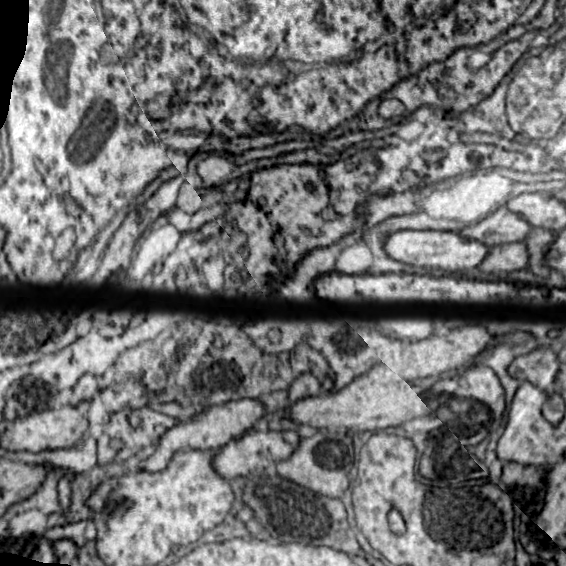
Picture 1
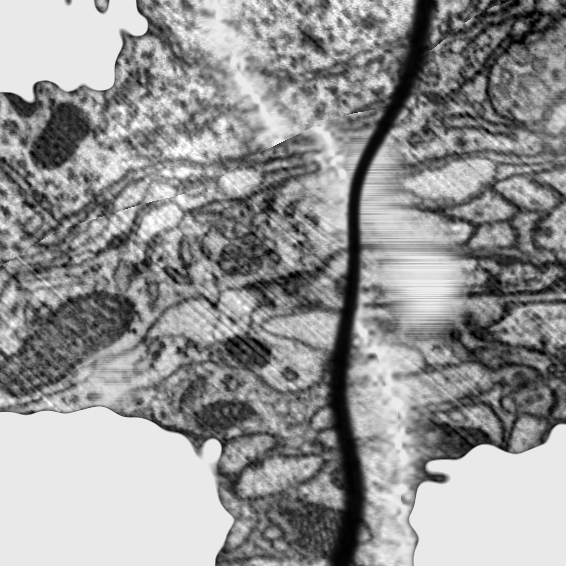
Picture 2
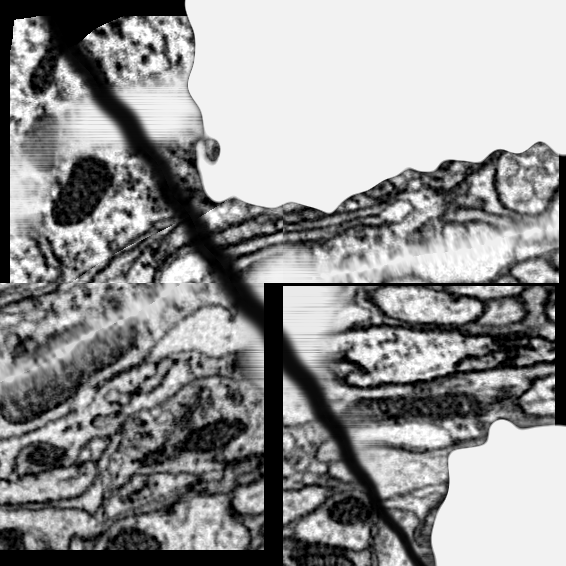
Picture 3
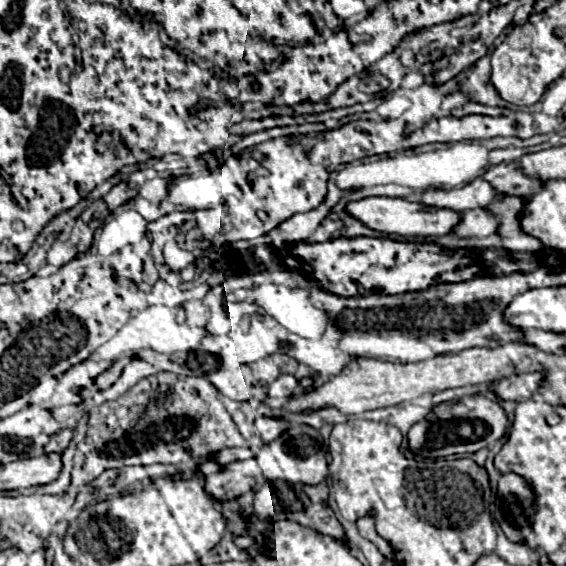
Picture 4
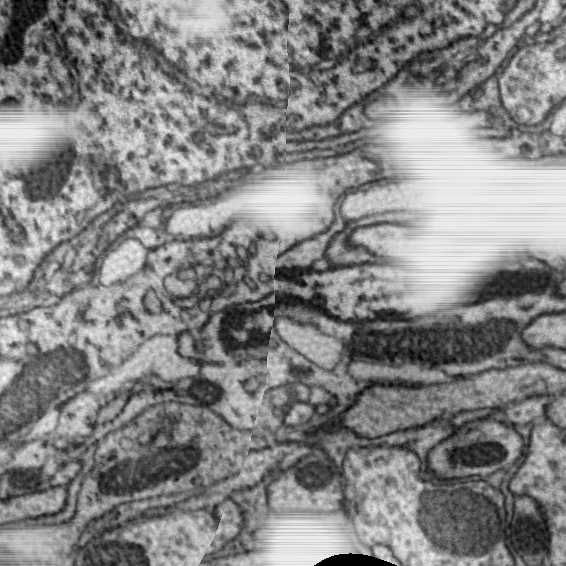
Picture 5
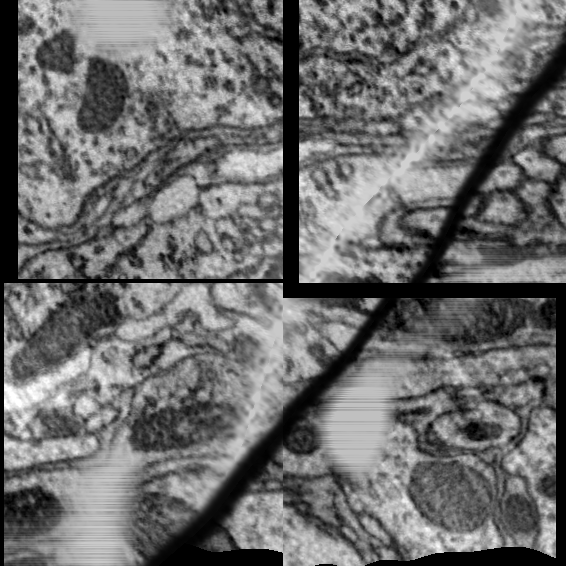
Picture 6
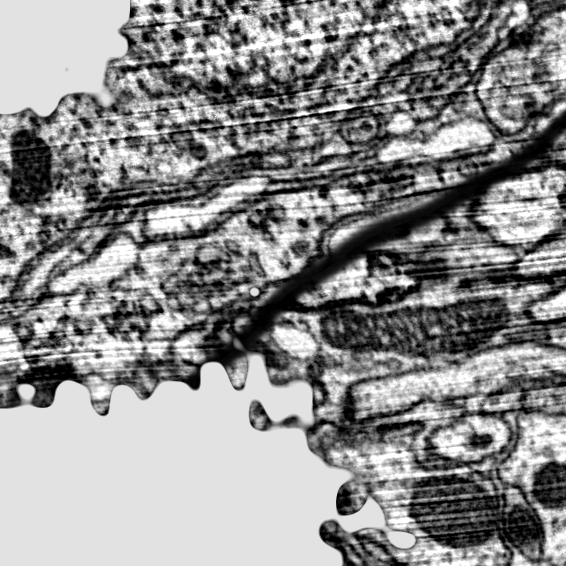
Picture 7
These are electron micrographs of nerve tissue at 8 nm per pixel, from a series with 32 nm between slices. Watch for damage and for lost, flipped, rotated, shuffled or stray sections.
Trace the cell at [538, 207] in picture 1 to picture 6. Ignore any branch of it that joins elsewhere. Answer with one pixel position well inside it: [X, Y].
[535, 164]

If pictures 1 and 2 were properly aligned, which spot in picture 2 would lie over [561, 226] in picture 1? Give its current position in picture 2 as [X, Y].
[555, 208]

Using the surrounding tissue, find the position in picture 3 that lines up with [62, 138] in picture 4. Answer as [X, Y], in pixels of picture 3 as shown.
[93, 194]

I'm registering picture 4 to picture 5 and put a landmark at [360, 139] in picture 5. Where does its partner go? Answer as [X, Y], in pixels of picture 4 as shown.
[352, 112]

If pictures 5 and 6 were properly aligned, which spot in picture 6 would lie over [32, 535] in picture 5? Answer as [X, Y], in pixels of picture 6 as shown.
[67, 482]

